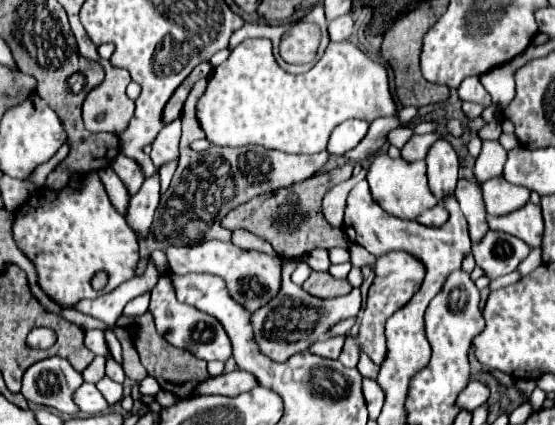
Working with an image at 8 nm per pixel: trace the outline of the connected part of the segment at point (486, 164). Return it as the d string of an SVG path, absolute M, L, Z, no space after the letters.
M484 141L484 149L476 159L474 165L474 175L476 181L484 183L492 177L500 177L504 173L504 163L506 163L508 153L498 141Z

